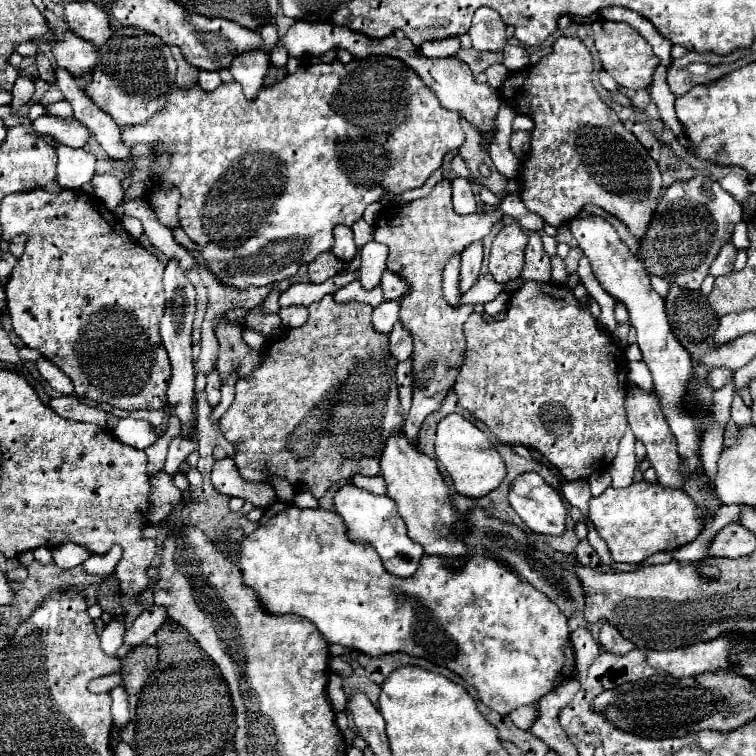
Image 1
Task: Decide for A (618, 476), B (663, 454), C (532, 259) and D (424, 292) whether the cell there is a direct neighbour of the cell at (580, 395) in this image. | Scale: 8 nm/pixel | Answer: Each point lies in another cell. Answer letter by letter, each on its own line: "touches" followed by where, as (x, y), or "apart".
A: touches (618, 447)
B: touches (624, 409)
C: touches (538, 281)
D: touches (464, 349)

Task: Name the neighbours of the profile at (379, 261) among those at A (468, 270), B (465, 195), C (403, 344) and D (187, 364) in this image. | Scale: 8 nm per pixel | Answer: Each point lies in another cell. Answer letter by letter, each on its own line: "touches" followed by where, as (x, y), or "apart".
A: apart
B: apart
C: apart
D: apart

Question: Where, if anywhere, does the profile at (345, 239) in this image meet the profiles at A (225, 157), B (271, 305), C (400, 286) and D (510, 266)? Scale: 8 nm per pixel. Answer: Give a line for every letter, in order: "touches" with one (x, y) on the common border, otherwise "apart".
A: touches (332, 232)
B: apart
C: apart
D: apart

